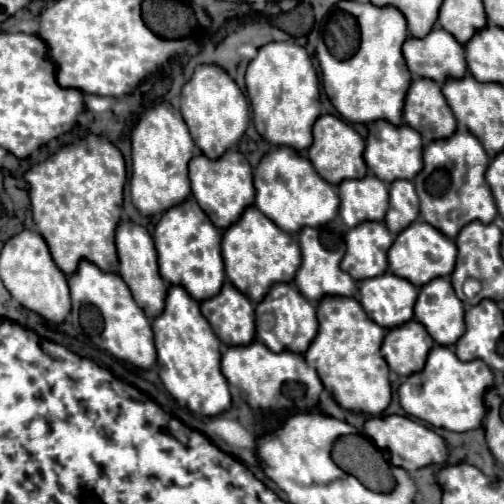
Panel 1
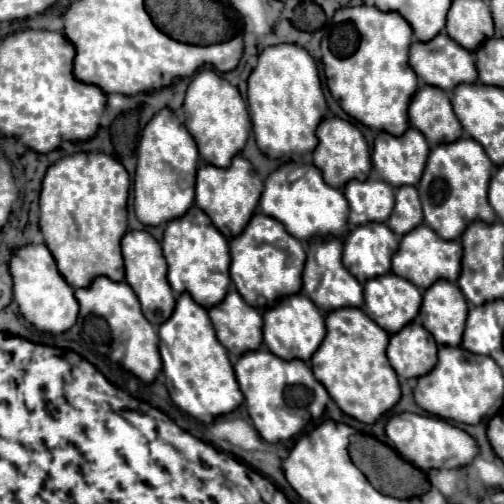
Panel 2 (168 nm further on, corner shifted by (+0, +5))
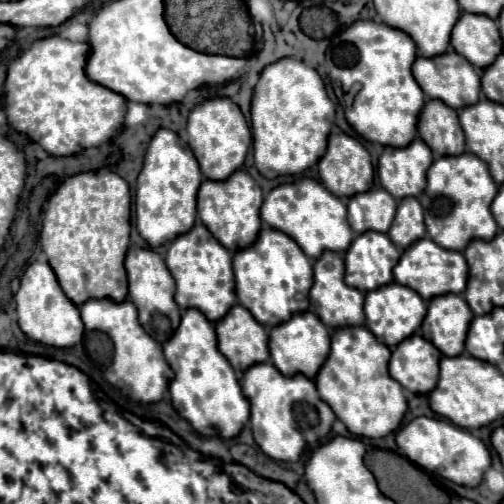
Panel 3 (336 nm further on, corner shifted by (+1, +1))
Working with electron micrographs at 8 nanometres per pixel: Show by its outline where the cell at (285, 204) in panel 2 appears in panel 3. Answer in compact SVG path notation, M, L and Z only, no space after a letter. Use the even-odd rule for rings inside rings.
M301 178L293 184L283 184L271 190L261 206L261 220L265 226L291 236L303 248L303 252L315 260L327 250L345 252L353 240L345 202L341 198L335 198L321 182L311 178Z

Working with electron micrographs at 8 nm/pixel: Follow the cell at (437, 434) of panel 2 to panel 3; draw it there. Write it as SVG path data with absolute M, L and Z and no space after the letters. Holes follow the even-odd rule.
M425 416L415 418L397 432L395 442L411 462L461 486L469 488L479 486L485 470L491 466L491 454L487 458L489 450L477 436L441 418L425 418Z

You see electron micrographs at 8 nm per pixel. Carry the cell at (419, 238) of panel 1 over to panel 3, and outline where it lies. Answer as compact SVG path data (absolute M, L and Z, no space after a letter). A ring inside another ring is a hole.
M423 238L403 252L399 264L393 268L393 278L397 284L415 288L415 292L419 292L423 300L431 300L433 296L443 296L447 292L463 294L467 286L467 262L463 260L461 252L445 250L437 246L433 240Z

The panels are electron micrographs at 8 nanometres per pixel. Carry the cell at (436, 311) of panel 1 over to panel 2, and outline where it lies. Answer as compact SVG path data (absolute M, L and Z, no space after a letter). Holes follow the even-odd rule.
M438 280L426 288L420 308L420 320L432 332L438 344L458 346L464 334L464 320L468 316L468 302L454 282Z

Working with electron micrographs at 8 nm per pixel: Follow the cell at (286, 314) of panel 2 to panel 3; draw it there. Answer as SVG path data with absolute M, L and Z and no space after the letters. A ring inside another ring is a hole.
M311 312L295 314L291 320L275 326L269 336L269 350L271 350L271 362L283 372L283 376L297 376L303 374L309 380L313 380L323 366L323 360L327 360L327 352L331 346L329 328Z

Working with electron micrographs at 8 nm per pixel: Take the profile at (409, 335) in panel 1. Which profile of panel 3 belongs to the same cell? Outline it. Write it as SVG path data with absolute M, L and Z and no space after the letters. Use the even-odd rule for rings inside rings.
M413 334L393 348L389 374L413 394L429 394L439 380L441 352L421 334Z

